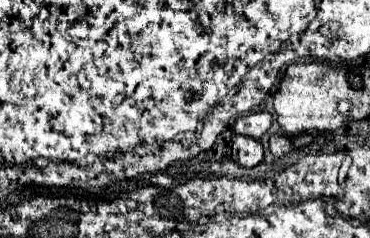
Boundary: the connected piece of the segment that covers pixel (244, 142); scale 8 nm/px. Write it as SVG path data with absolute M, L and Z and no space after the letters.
M234 135L232 137L232 159L246 169L256 167L264 157L264 149L260 141L254 141L252 137Z

